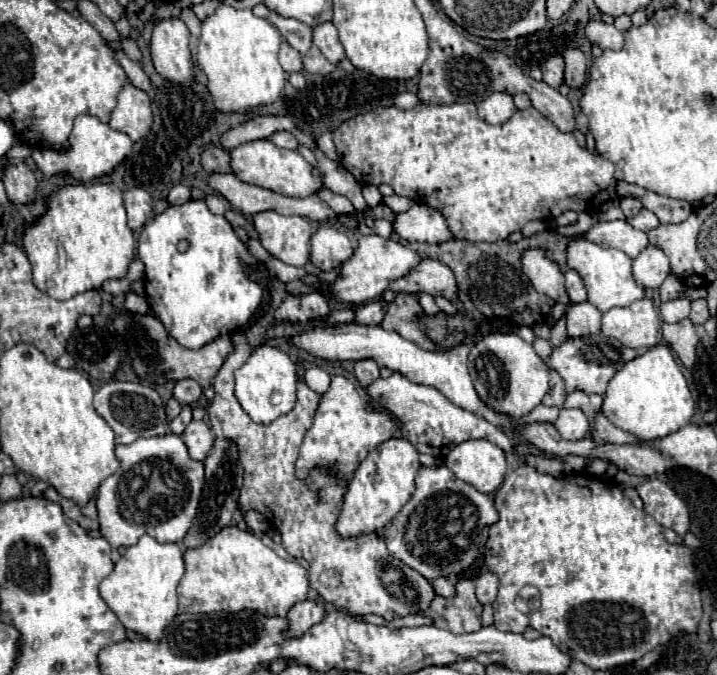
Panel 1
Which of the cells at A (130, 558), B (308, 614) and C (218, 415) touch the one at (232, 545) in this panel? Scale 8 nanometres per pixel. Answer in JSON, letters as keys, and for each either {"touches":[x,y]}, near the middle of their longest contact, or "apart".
{"A":{"touches":[180,580]},"B":{"touches":[296,602]},"C":{"touches":[309,581]}}

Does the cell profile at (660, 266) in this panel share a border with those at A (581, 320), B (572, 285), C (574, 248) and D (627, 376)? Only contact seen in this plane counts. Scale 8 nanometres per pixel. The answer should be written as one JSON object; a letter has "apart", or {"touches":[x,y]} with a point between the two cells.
{"A":"apart","B":"apart","C":{"touches":[634,277]},"D":"apart"}

